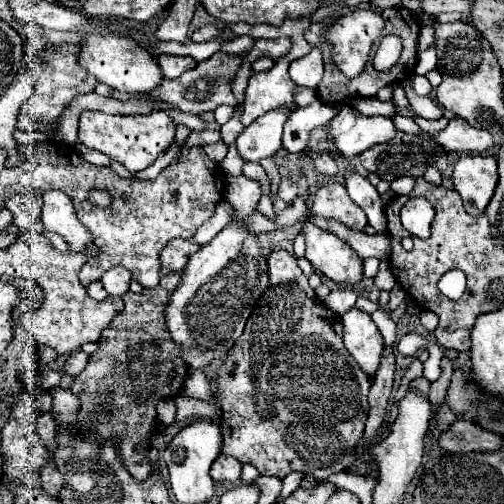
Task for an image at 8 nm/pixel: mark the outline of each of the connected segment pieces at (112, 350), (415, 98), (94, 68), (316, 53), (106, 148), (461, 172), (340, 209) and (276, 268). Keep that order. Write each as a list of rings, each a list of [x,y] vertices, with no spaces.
[[[172,272],[162,276],[156,288],[144,288],[138,294],[126,292],[122,296],[122,312],[116,314],[110,326],[102,332],[98,350],[90,356],[88,366],[80,376],[76,376],[72,386],[72,392],[82,402],[78,424],[90,432],[96,432],[102,440],[114,436],[120,438],[122,446],[118,448],[118,454],[136,480],[148,478],[152,468],[134,448],[140,440],[150,440],[156,432],[156,404],[180,394],[188,376],[188,366],[180,358],[178,346],[170,340],[162,318],[162,310],[178,282],[180,274]]]
[[[406,78],[406,80],[402,82],[402,86],[404,86],[404,90],[406,90],[406,96],[408,96],[408,100],[410,100],[412,110],[414,110],[418,116],[422,116],[422,118],[440,118],[440,116],[442,116],[442,110],[438,108],[438,104],[436,104],[432,98],[414,94],[412,84],[410,84],[410,78]]]
[[[88,34],[80,44],[78,62],[92,74],[98,82],[128,94],[150,94],[162,82],[162,70],[154,56],[146,52],[138,42],[130,38],[122,38],[116,34]]]
[[[314,48],[310,54],[304,58],[298,58],[290,64],[290,78],[297,85],[316,89],[324,73],[324,64],[322,64],[322,54],[318,48]]]
[[[162,110],[150,112],[150,114],[130,114],[130,116],[82,112],[78,140],[90,150],[104,152],[106,156],[120,162],[130,172],[140,172],[148,168],[158,158],[158,154],[162,154],[174,142],[174,130],[176,130],[176,124]]]
[[[466,154],[454,164],[452,182],[462,196],[464,210],[472,216],[482,214],[498,184],[498,166],[494,156]]]
[[[338,182],[326,184],[316,192],[310,212],[316,216],[334,218],[352,230],[364,230],[364,226],[368,224],[364,210],[350,200],[346,188]]]
[[[284,248],[272,250],[272,252],[268,254],[266,262],[268,262],[268,278],[270,278],[272,284],[298,282],[308,296],[316,296],[314,290],[312,290],[310,284],[308,284],[308,278],[306,278],[306,276],[302,274],[302,270],[298,268],[296,258],[294,258],[288,250],[284,250]]]

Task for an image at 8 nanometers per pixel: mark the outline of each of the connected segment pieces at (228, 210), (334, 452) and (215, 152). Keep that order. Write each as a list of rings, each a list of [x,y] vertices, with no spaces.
[[[220,202],[214,210],[214,216],[196,232],[194,236],[194,242],[200,242],[200,244],[208,244],[228,222],[230,222],[230,216],[234,214],[234,208],[228,204],[228,202]]]
[[[268,286],[266,294],[262,294],[262,298],[258,298],[258,306],[252,310],[242,338],[238,338],[238,342],[228,352],[226,360],[222,362],[222,366],[218,368],[218,374],[216,374],[216,398],[222,404],[222,422],[220,422],[220,430],[224,436],[222,452],[234,456],[242,464],[252,464],[260,474],[278,476],[278,478],[284,478],[286,474],[296,472],[296,470],[300,470],[304,474],[312,474],[316,478],[324,478],[334,472],[344,472],[350,466],[354,466],[356,446],[364,434],[364,424],[366,424],[368,410],[370,410],[370,406],[368,406],[370,386],[372,386],[372,378],[366,378],[366,372],[362,372],[360,366],[354,362],[354,358],[350,358],[350,352],[346,350],[346,346],[342,342],[342,324],[340,324],[338,314],[334,314],[320,300],[310,302],[310,298],[306,298],[302,294],[302,290],[298,290],[298,286]]]
[[[216,142],[216,144],[204,144],[202,146],[206,156],[212,160],[212,162],[222,162],[226,152],[228,152],[228,146],[224,142]]]

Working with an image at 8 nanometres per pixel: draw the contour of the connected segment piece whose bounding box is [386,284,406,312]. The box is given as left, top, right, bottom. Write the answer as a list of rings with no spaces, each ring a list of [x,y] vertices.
[[[396,284],[392,290],[390,290],[390,300],[388,300],[388,306],[386,306],[386,312],[392,312],[392,310],[396,310],[402,302],[404,302],[404,298],[406,298],[406,294],[404,294],[404,290]]]

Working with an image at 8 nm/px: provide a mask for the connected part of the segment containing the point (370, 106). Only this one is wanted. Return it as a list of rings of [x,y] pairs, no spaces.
[[[362,98],[362,100],[354,100],[356,110],[360,110],[366,116],[390,116],[394,114],[392,110],[392,100],[388,102],[380,102],[376,98]]]

